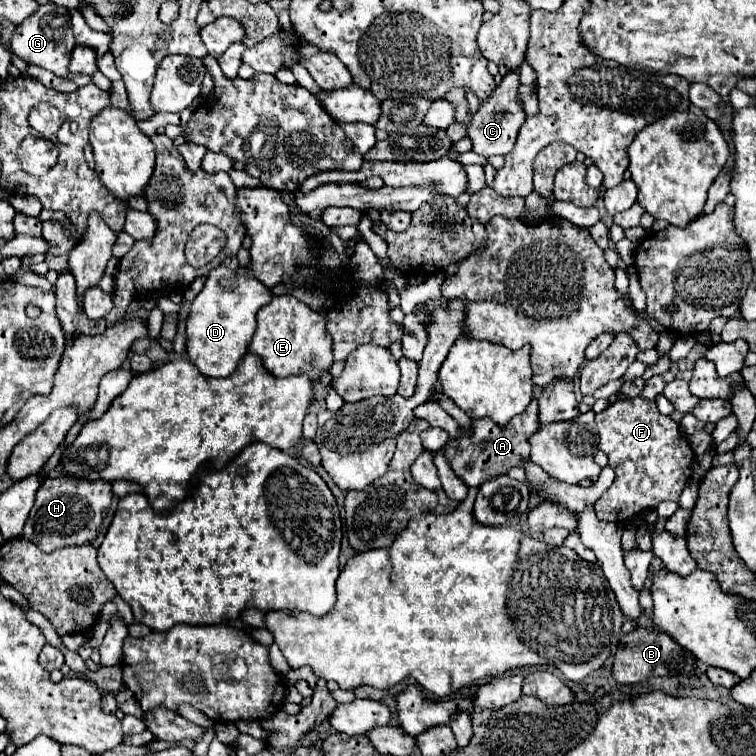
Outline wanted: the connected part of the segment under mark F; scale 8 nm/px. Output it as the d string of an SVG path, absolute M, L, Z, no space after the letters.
M660 376L646 380L644 390L632 400L620 400L596 414L600 432L600 450L608 456L608 464L616 472L614 484L594 502L594 512L604 522L628 522L662 500L678 502L686 482L692 476L694 450L680 432L678 422L664 416L656 408L656 396L664 390L666 382Z

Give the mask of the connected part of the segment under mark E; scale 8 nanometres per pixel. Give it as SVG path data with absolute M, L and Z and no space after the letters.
M274 296L266 306L262 306L256 314L256 332L250 340L248 352L262 358L264 368L274 376L290 376L290 374L308 374L314 382L318 382L324 370L332 366L332 338L328 338L324 316L294 296Z

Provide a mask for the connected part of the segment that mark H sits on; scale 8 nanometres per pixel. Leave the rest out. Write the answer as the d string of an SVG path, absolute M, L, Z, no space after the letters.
M72 476L46 478L36 494L36 502L24 526L24 538L36 542L42 552L52 552L52 540L72 540L74 546L92 542L112 504L112 484L76 480Z

